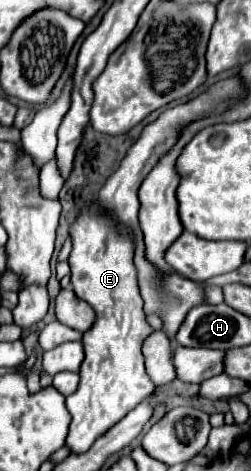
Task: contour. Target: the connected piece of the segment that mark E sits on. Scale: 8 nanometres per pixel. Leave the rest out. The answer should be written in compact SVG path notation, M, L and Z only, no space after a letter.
M86 208L72 224L70 236L74 244L68 258L72 290L96 312L94 326L82 338L86 358L80 366L80 386L66 400L68 412L72 414L66 446L70 454L84 454L100 434L106 434L110 426L118 424L146 394L152 394L156 386L144 370L144 356L140 352L152 328L146 324L142 310L144 302L132 264L134 246L128 234L108 214L90 212L90 208Z

